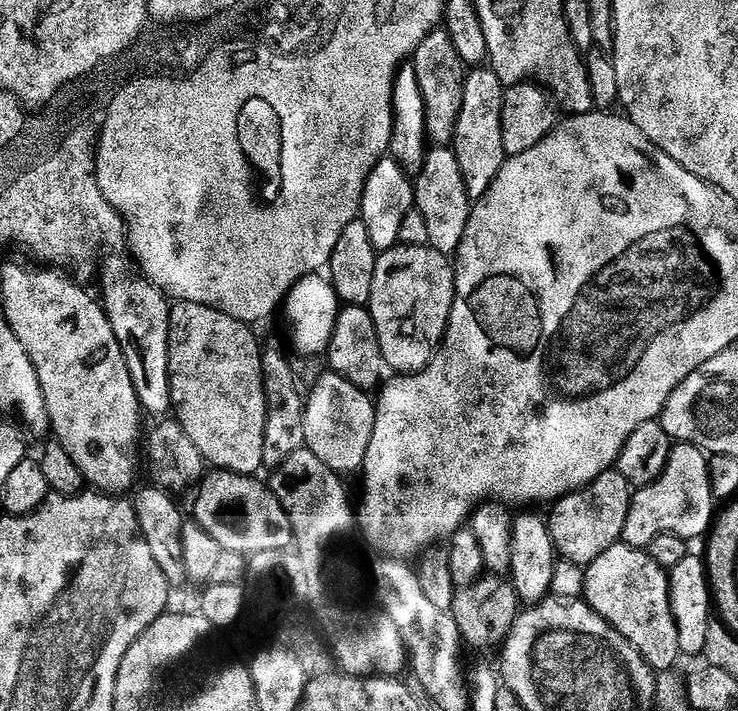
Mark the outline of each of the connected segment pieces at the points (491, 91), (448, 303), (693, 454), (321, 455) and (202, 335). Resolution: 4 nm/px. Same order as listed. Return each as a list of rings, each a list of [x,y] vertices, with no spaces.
[[[488,66],[473,67],[463,81],[462,106],[450,147],[458,158],[458,170],[462,170],[462,182],[469,197],[479,198],[492,185],[506,159],[502,146],[502,102],[506,86]]]
[[[399,243],[394,248],[388,248],[379,253],[374,266],[374,282],[370,282],[370,298],[366,305],[373,318],[374,330],[379,344],[379,359],[388,363],[393,373],[411,374],[421,372],[432,359],[433,349],[424,348],[420,339],[428,328],[428,323],[435,316],[447,317],[452,309],[452,299],[456,293],[456,270],[453,261],[443,256],[438,250],[424,245],[408,245]]]
[[[677,443],[659,478],[633,495],[632,505],[624,519],[623,543],[644,550],[658,535],[678,536],[685,542],[692,542],[700,535],[701,539],[712,526],[712,502],[714,491],[709,459],[693,444]]]
[[[331,370],[316,380],[312,393],[307,393],[304,402],[305,445],[333,473],[352,472],[364,462],[364,451],[370,446],[370,434],[374,419],[374,400],[354,385]]]
[[[182,300],[171,305],[168,313],[168,386],[172,391],[172,408],[180,428],[190,438],[190,442],[200,451],[203,459],[216,470],[236,472],[239,476],[252,476],[264,461],[264,427],[266,426],[266,402],[264,398],[264,380],[260,371],[261,345],[256,345],[256,336],[249,325],[241,320],[230,318],[219,308],[211,308],[198,302]]]

